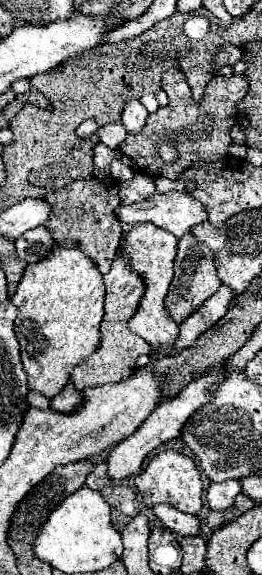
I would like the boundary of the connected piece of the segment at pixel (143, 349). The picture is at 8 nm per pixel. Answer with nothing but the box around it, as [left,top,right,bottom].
[70,251,150,391]

